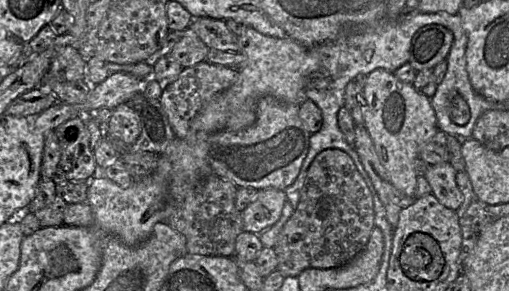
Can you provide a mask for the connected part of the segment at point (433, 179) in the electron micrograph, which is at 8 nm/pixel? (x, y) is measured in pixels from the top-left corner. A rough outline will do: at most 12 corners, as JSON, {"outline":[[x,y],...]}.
{"outline":[[450,162],[429,165],[432,194],[455,212],[463,203]]}

